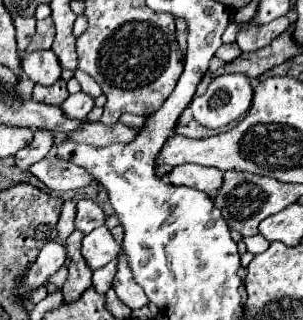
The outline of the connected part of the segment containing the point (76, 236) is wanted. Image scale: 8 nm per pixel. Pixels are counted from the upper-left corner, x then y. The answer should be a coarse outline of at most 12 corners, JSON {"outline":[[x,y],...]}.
{"outline":[[83,232],[67,238],[69,276],[63,302],[71,304],[91,286],[91,270],[81,256]]}

